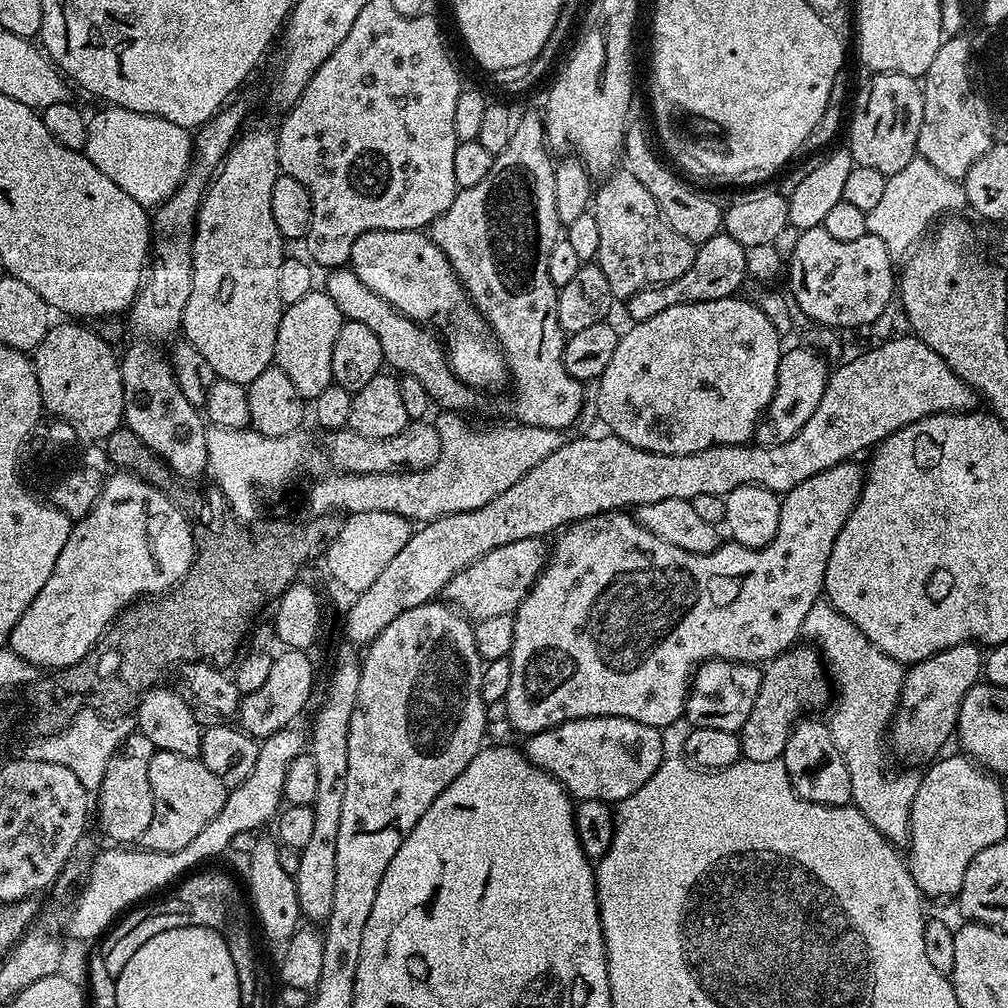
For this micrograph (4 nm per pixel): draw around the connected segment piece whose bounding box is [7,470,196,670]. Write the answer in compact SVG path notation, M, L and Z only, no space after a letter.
M121 470L113 471L105 479L98 502L81 520L73 523L70 538L66 538L66 546L62 546L62 554L58 554L58 562L54 562L54 574L46 578L46 586L38 590L34 602L30 602L8 635L7 647L14 654L38 670L59 670L78 664L125 609L141 598L156 598L167 593L188 575L196 559L193 525L154 485Z

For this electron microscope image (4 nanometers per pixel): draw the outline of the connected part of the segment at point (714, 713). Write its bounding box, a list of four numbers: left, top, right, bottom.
[684,660,762,733]

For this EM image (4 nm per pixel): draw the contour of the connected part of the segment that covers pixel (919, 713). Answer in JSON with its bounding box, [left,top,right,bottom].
[886,642,984,765]

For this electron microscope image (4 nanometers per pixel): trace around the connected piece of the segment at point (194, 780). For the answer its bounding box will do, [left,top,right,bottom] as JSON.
[142,750,229,852]

